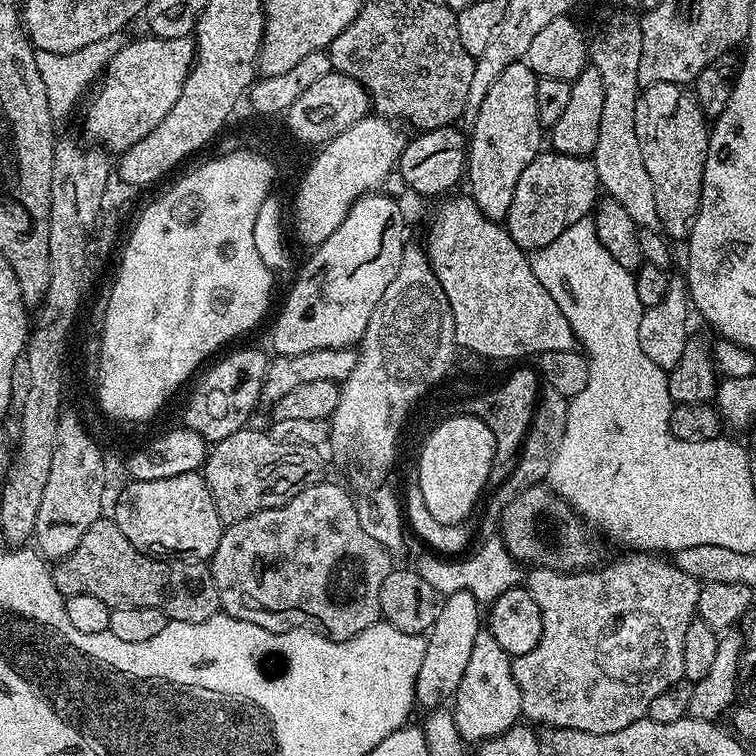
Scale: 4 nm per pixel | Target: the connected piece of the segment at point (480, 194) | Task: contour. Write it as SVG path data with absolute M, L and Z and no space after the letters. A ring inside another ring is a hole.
M526 62L511 64L498 74L490 94L482 101L476 120L470 126L466 140L468 163L466 165L466 185L478 210L491 220L504 222L508 219L510 202L514 202L514 186L522 178L522 170L540 155L540 132L542 125L538 118L538 77Z

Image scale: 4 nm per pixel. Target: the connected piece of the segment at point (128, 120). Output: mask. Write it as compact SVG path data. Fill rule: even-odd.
M145 36L145 40L129 39L128 44L122 46L118 54L114 54L94 91L87 97L88 105L87 100L83 105L85 134L117 154L123 154L136 142L146 138L146 134L150 134L150 130L154 130L154 126L158 126L158 122L170 114L174 102L178 102L182 94L188 71L196 59L192 36Z

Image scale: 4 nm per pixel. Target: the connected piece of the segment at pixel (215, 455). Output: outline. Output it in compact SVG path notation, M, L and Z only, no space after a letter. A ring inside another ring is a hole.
M252 426L238 429L234 434L230 434L230 438L215 441L209 447L208 457L204 460L202 475L210 490L210 498L214 498L214 510L218 510L221 525L242 522L242 518L250 518L250 514L282 506L290 502L290 498L302 494L302 490L321 483L325 476L324 460L320 454L322 454L320 448L286 446L282 442L274 442L274 438L270 438L267 431L255 432Z

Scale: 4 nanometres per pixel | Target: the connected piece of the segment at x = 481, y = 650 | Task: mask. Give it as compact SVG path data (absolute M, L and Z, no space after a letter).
M481 630L478 638L474 638L474 647L472 647L470 653L470 662L466 666L466 674L462 674L462 682L454 693L456 708L451 709L454 722L458 726L460 739L469 745L479 745L481 742L491 738L491 736L503 736L506 730L513 728L521 719L522 698L518 690L518 682L514 682L512 661L513 657L508 656L506 650L502 650L502 646L498 646L498 642L492 632Z

